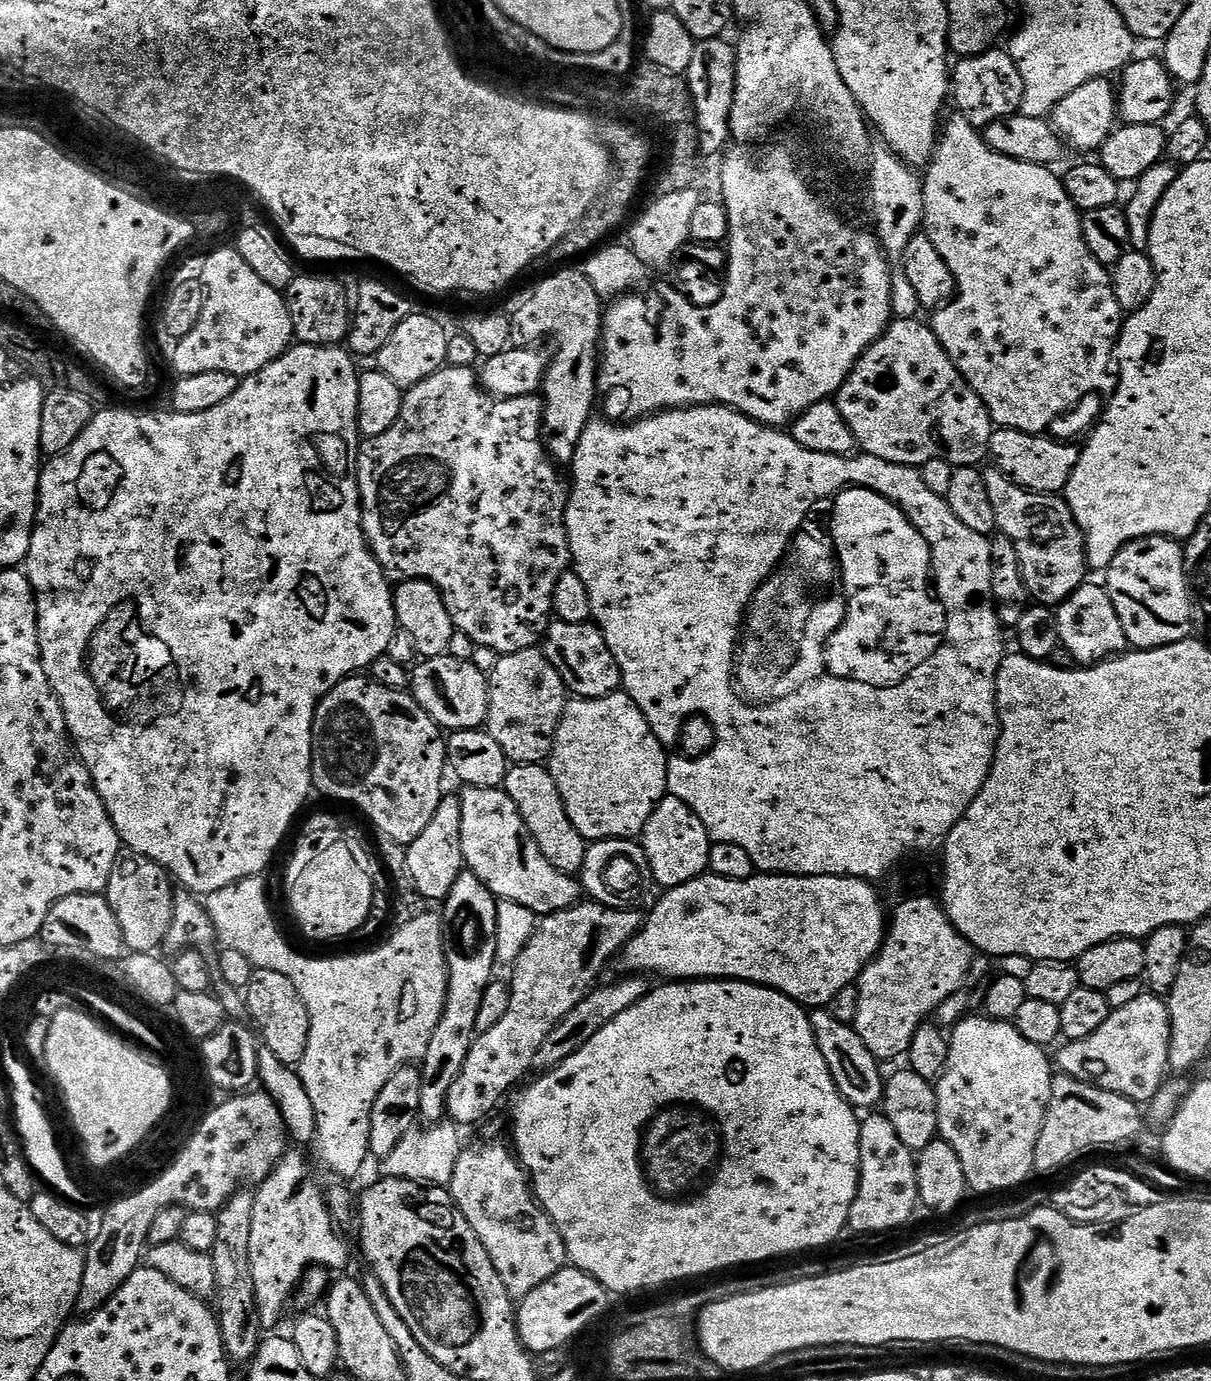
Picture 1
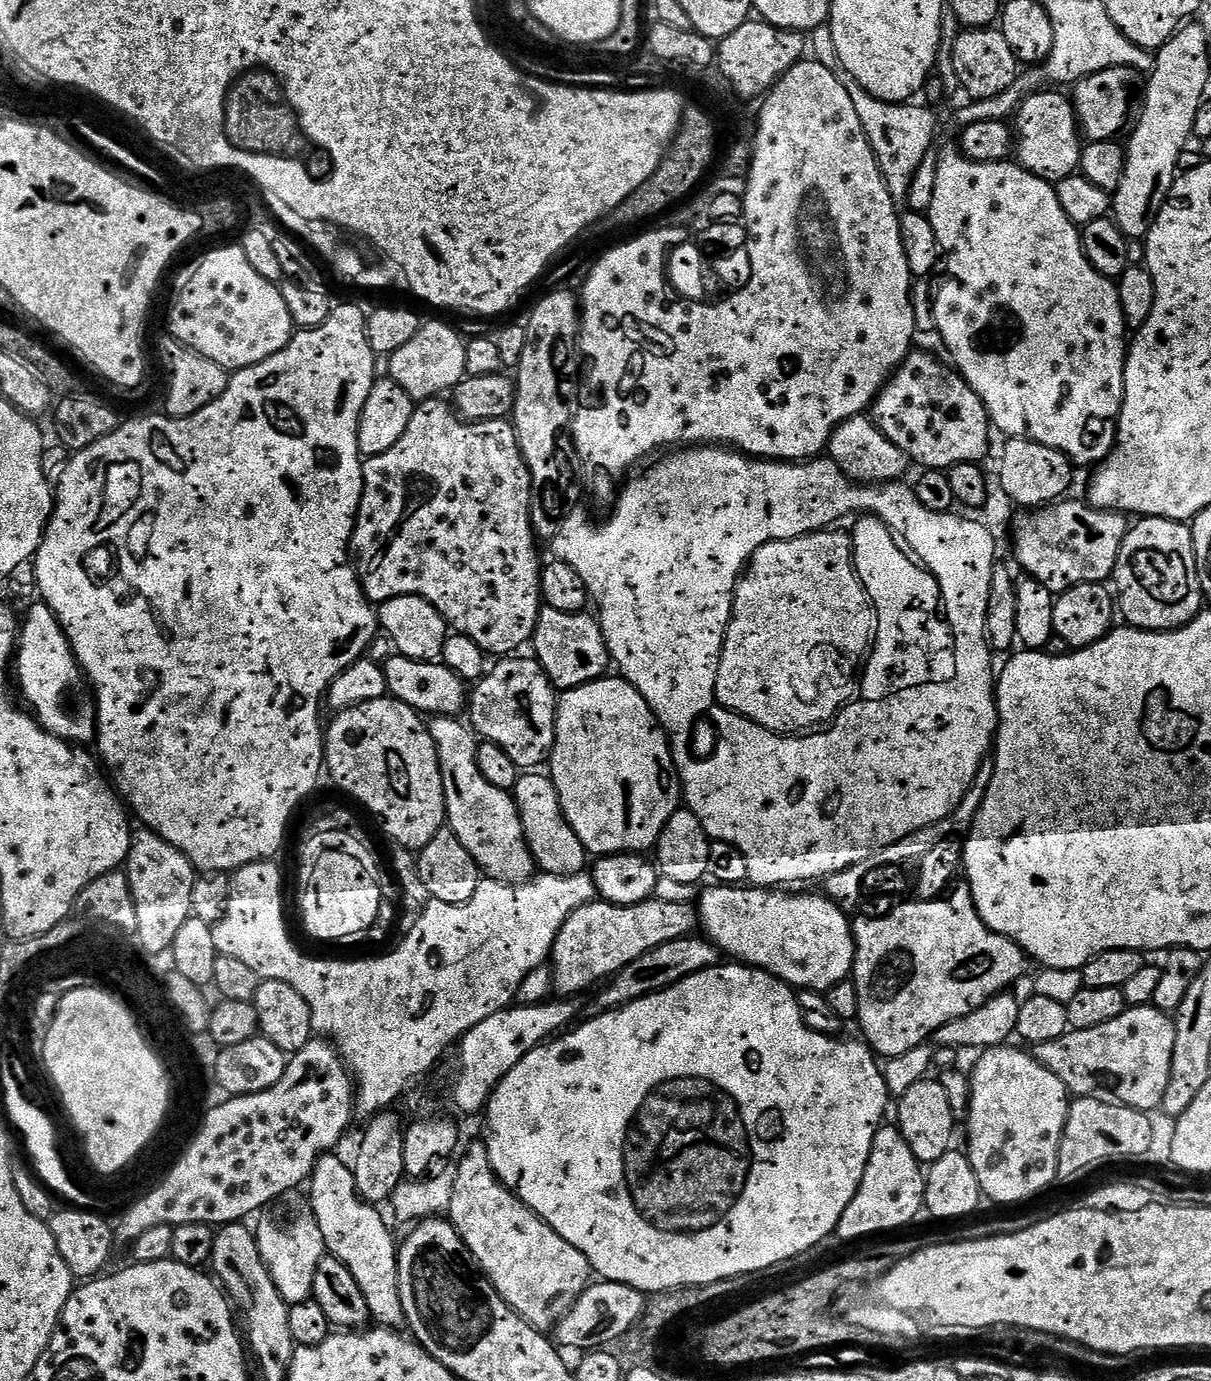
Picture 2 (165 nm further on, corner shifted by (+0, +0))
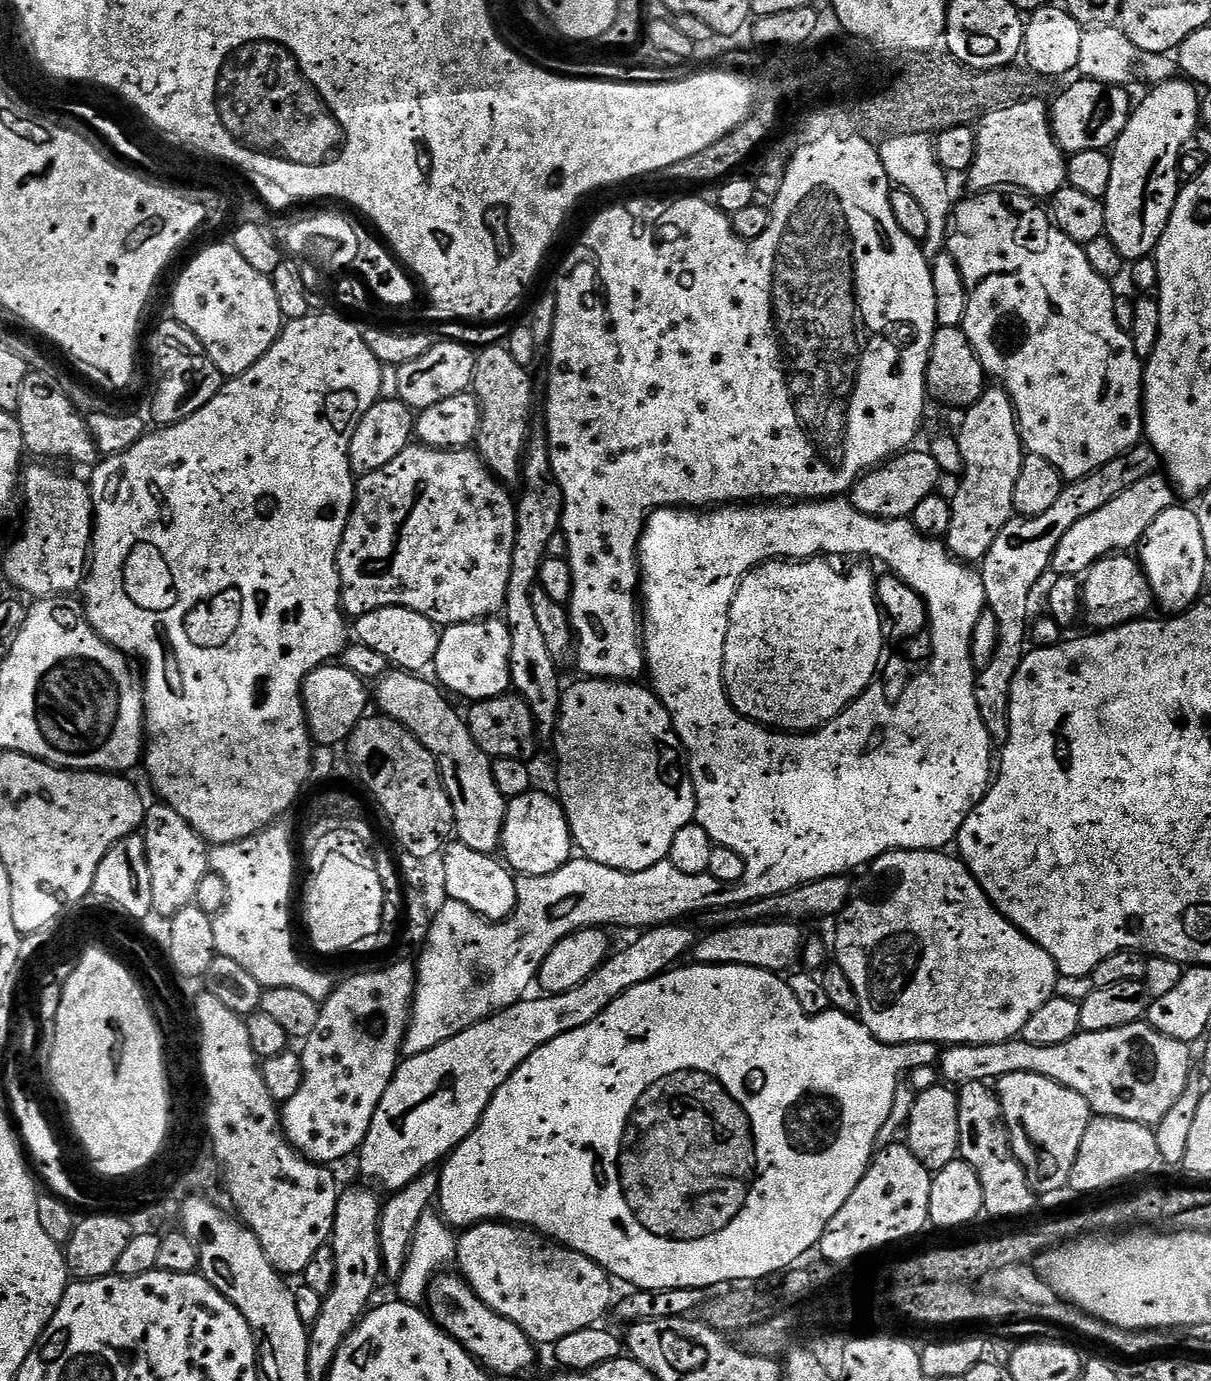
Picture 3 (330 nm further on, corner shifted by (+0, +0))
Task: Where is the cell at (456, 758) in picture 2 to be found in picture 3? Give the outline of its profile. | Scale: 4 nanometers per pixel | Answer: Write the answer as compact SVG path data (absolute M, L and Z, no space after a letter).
M403 670L389 671L375 685L375 703L376 700L380 703L379 711L388 719L397 720L414 733L435 758L454 810L455 839L470 846L470 850L495 853L500 848L500 835L508 805L498 786L494 786L492 760L480 749L478 742L474 742L465 717L452 709L453 701L431 679L428 681L424 678L423 675Z

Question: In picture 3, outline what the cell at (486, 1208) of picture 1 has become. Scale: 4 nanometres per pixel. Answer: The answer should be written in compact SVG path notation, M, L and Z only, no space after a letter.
M473 1224L459 1233L455 1263L485 1306L517 1324L537 1346L555 1346L574 1330L599 1325L614 1304L614 1280L603 1266L527 1226Z

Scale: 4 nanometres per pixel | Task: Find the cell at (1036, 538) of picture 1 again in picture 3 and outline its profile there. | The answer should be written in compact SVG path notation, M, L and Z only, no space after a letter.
M1153 474L1142 478L1142 482L1130 486L1114 502L1106 502L1102 510L1094 510L1094 514L1086 514L1070 530L1066 530L1066 535L1062 537L1062 542L1058 542L1058 550L1054 550L1050 568L1057 577L1075 576L1083 577L1099 560L1113 554L1124 554L1135 549L1146 530L1166 510L1170 510L1178 500L1177 493L1170 487L1169 481L1163 475Z

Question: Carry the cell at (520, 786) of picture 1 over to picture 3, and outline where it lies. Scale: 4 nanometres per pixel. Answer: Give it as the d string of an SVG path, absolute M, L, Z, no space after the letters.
M533 790L518 798L507 801L508 809L504 815L504 829L500 835L502 860L513 873L522 876L541 876L554 874L566 866L574 856L572 831L564 808L555 795Z

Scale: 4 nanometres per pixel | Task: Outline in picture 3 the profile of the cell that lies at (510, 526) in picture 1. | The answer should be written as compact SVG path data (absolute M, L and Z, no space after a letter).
M413 442L408 445L394 462L382 466L382 470L374 470L370 474L356 480L356 501L352 504L352 513L348 519L346 530L342 534L342 542L338 550L336 565L340 575L340 602L345 613L355 618L362 614L370 614L370 610L378 610L386 606L402 606L406 610L414 610L430 622L438 626L465 624L475 620L496 618L504 611L506 590L512 573L512 555L516 545L516 510L517 505L508 497L509 489L497 480L495 472L484 463L479 451L468 448L427 448L424 444Z

